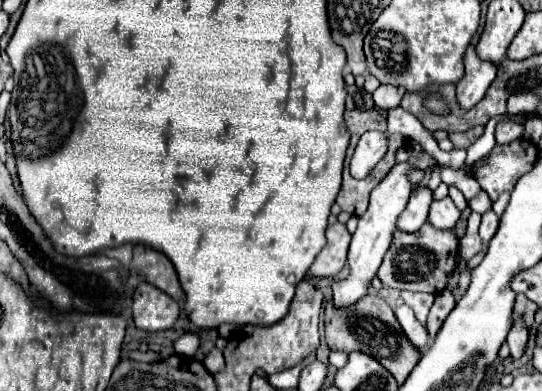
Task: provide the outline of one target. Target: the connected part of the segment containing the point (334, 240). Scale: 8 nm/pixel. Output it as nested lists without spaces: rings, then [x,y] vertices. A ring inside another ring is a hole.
[[[335,222],[327,228],[327,244],[323,246],[323,250],[317,254],[315,262],[311,264],[311,274],[319,280],[319,278],[331,278],[337,272],[341,272],[341,268],[347,262],[347,250],[349,250],[349,242],[351,242],[351,234],[347,232],[345,224]]]

